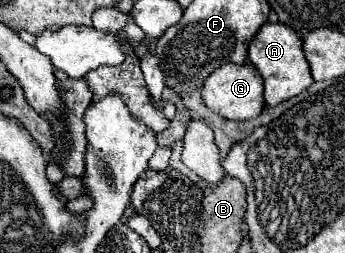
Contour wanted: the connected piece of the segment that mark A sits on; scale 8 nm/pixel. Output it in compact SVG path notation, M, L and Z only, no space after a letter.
M263 24L255 38L249 44L247 62L257 68L257 72L263 78L263 98L267 106L277 106L303 90L307 90L313 84L313 78L309 74L309 64L301 50L301 36L293 28L287 28L285 24Z

